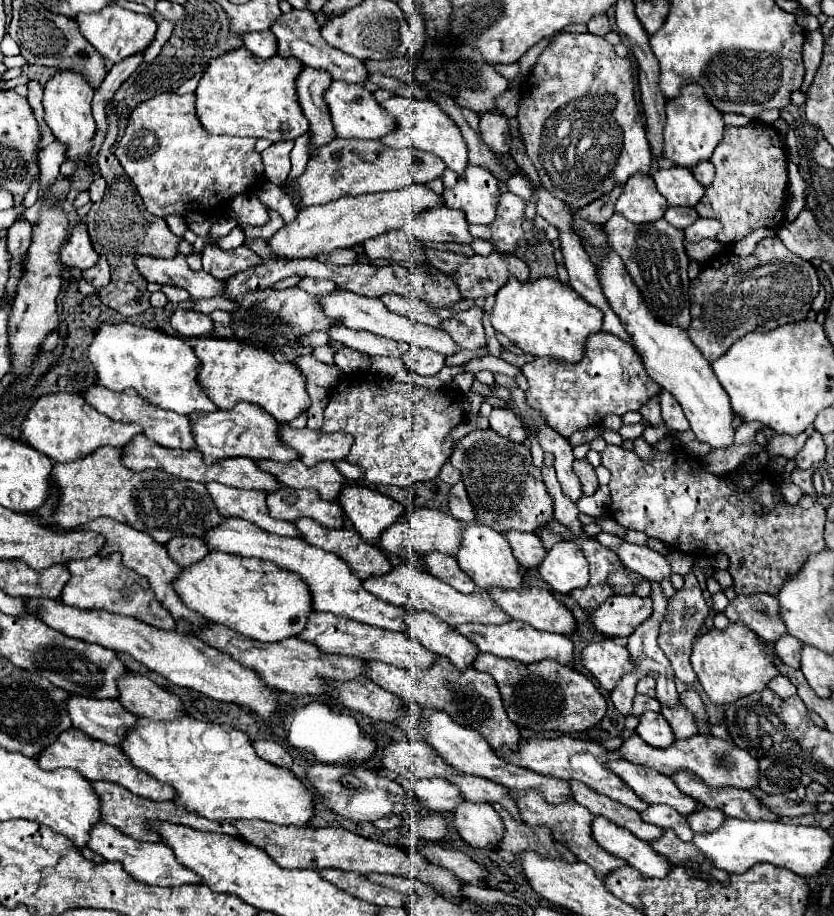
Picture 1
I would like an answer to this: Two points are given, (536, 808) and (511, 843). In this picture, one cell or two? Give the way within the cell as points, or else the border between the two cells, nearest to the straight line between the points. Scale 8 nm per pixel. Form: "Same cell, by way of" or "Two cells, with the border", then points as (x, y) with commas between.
Two cells, with the border (522, 821), (530, 827), (549, 828), (553, 840), (565, 843), (565, 846), (578, 858), (578, 861)

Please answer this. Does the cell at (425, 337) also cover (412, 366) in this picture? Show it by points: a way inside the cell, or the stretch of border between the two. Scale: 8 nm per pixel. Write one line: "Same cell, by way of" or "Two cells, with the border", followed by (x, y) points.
Two cells, with the border (410, 345), (436, 350), (437, 352), (444, 354), (446, 357)

